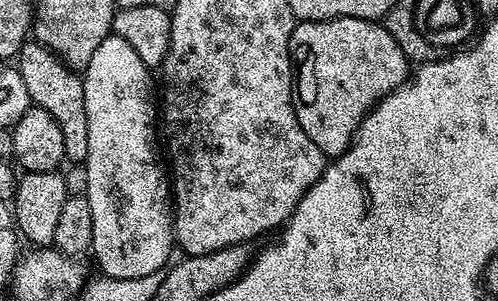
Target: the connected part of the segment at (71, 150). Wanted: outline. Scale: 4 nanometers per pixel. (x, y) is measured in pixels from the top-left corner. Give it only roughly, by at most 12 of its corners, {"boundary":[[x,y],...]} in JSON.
{"boundary":[[24,41],[17,69],[32,103],[61,128],[64,159],[86,163],[82,77]]}

